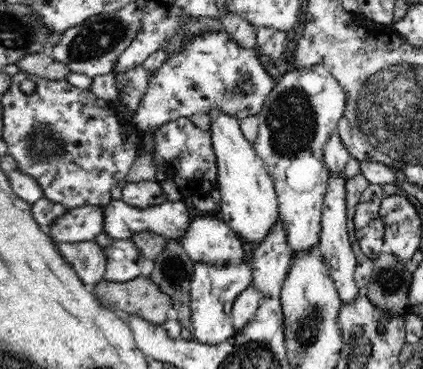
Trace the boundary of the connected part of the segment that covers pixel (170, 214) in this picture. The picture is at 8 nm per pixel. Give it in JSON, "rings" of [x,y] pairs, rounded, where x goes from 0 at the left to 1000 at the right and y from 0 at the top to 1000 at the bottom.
{"rings":[[[265,539],[265,545],[255,547],[251,558],[241,558],[241,564],[248,580],[246,626],[260,634],[272,650],[310,648],[322,629],[350,623],[388,640],[397,653],[400,648],[428,653],[456,577],[430,539],[421,545],[392,545],[378,556],[355,558],[345,566],[312,561],[288,542]]]}

